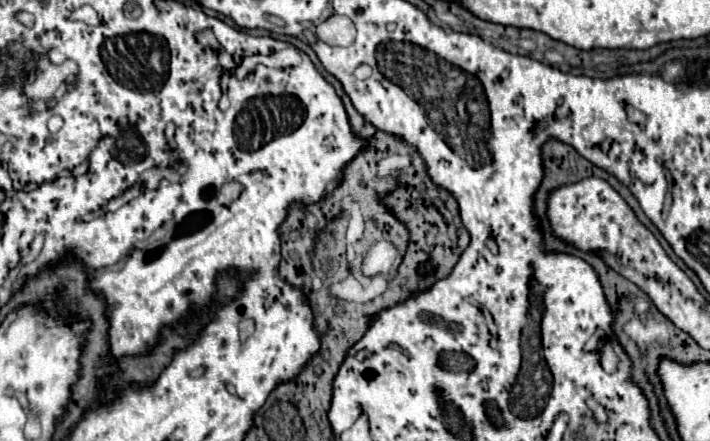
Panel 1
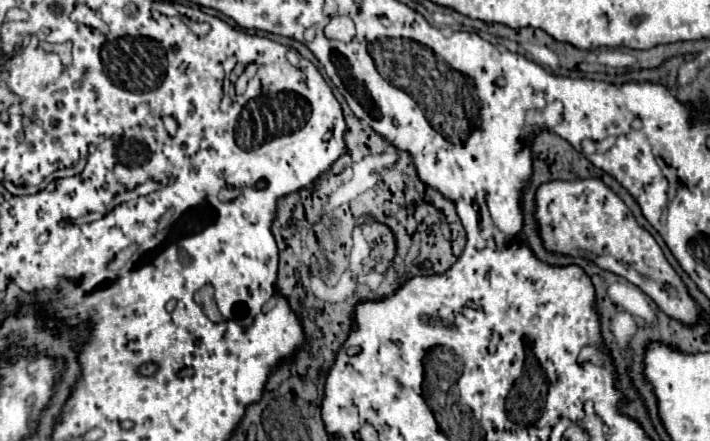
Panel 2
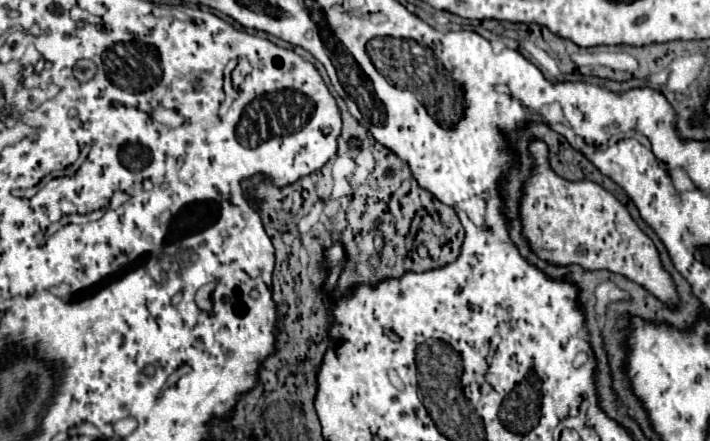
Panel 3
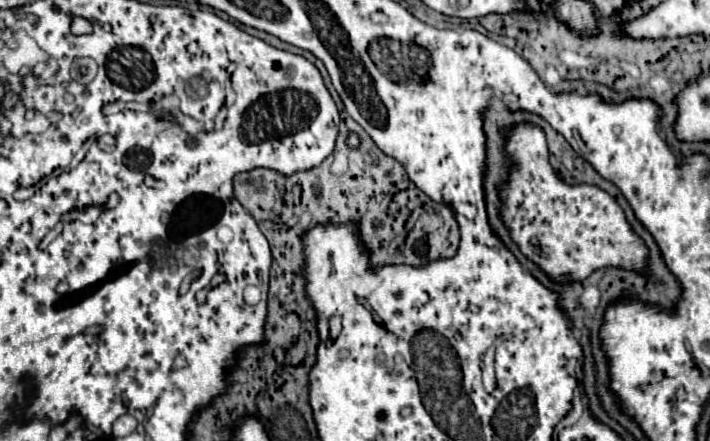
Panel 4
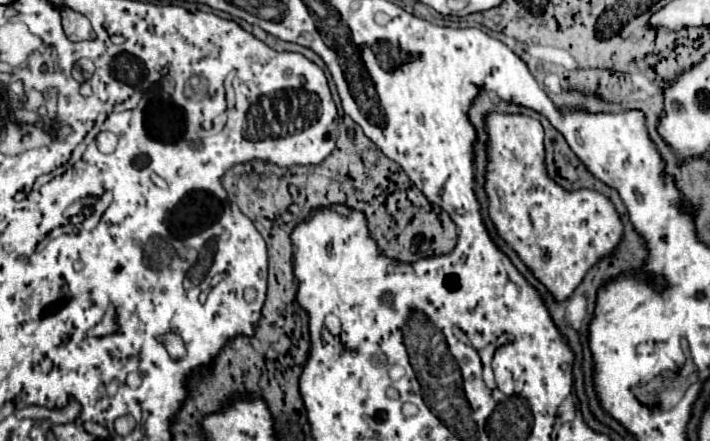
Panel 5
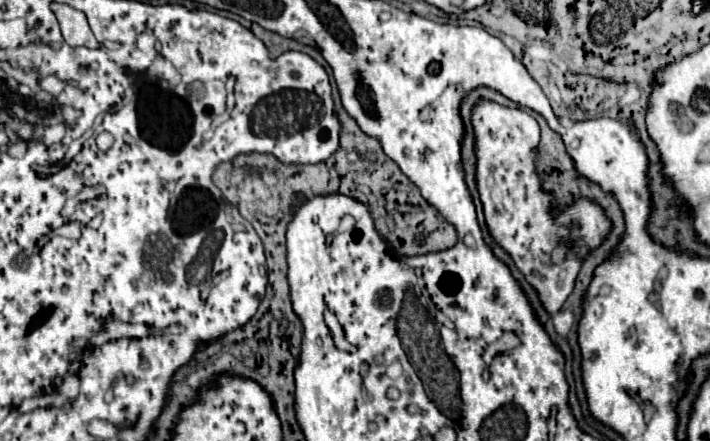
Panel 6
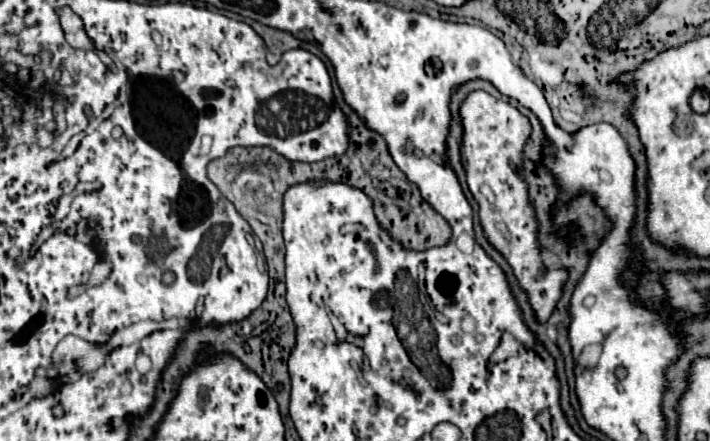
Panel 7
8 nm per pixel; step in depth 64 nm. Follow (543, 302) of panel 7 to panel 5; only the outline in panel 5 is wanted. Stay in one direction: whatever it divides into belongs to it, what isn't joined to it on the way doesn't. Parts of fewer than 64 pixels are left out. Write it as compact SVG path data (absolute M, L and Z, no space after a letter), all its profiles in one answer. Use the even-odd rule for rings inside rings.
M488 112L486 118L484 118L484 130L486 130L486 136L488 136L488 140L486 140L486 154L488 154L488 156L486 156L486 184L484 184L484 190L486 190L488 202L490 202L490 206L488 206L490 220L494 222L494 226L496 226L496 230L498 230L500 238L518 254L518 258L526 264L526 268L534 274L534 278L540 280L540 282L546 286L546 290L552 294L552 298L554 298L556 302L564 302L564 300L568 300L568 298L572 296L572 292L576 290L576 286L580 284L580 280L584 278L584 274L588 272L588 268L594 266L600 258L610 256L612 250L616 248L616 244L620 242L622 222L620 222L620 218L618 218L618 212L614 210L612 202L610 202L606 196L602 196L602 194L598 194L598 192L594 192L594 190L582 188L582 190L568 192L568 190L560 188L552 178L548 178L546 168L544 168L544 130L542 130L542 124L540 124L538 120L534 120L534 118L526 116L526 114Z

